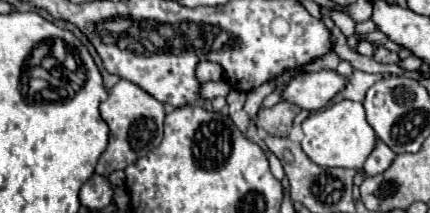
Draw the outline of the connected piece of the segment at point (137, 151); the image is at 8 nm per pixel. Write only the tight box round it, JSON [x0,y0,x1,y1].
[96,80,166,176]

